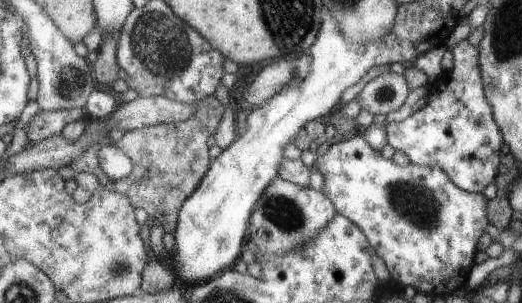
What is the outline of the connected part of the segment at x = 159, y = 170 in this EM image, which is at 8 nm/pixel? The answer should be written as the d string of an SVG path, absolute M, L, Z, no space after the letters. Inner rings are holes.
M214 96L212 107L198 111L186 121L169 125L144 126L124 132L115 146L124 151L134 162L134 169L127 178L110 180L105 177L99 162L99 153L103 147L109 145L106 141L98 143L96 147L91 147L68 167L78 174L80 172L94 173L100 178L100 189L127 195L134 207L141 207L148 213L150 222L158 220L164 231L174 234L179 224L182 205L196 191L199 183L211 168L212 137L224 119L224 111L226 107Z

